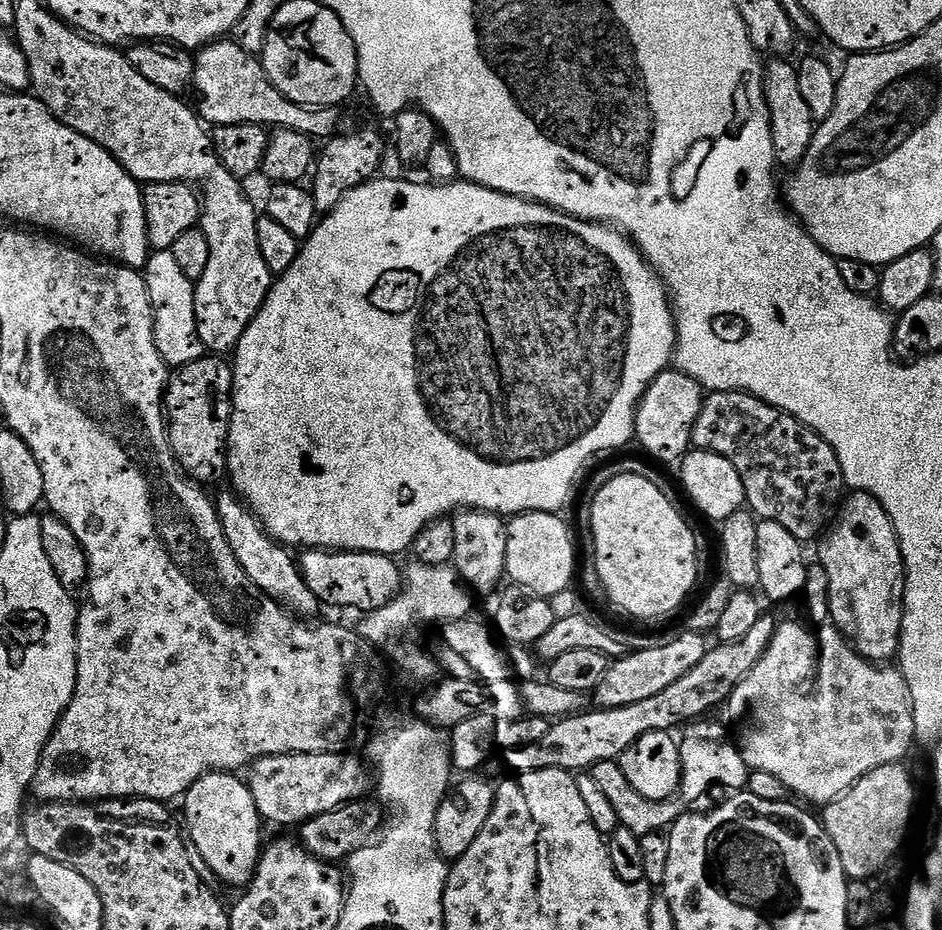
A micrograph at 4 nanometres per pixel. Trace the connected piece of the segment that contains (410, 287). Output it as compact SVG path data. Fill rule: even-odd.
M463 178L451 183L425 182L426 184L415 184L412 180L380 179L367 180L354 190L350 190L340 199L338 206L334 206L334 210L317 223L308 239L301 243L298 258L294 258L294 266L290 266L290 270L286 270L283 276L275 277L266 302L262 302L254 322L246 326L246 334L242 334L234 359L231 361L234 390L228 431L227 479L232 479L231 487L236 495L251 508L265 530L279 544L291 546L296 550L322 548L337 552L377 552L383 556L395 557L396 552L407 553L411 549L416 536L427 524L447 517L457 510L478 508L481 512L495 512L505 518L511 518L521 512L559 513L560 507L567 502L568 495L572 492L572 483L575 482L576 475L583 470L584 463L595 452L608 452L611 448L624 448L628 443L633 443L636 435L636 410L640 406L640 400L649 386L674 360L676 317L668 289L664 287L664 281L660 279L655 268L644 259L640 249L619 228L580 220L577 216L568 216L565 212L559 212L557 208L538 204L535 200L524 200L521 196L504 194L481 184L469 184Z

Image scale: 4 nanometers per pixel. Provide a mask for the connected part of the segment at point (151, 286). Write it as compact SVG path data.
M171 250L153 251L148 257L148 265L142 270L142 275L152 303L158 354L162 354L162 358L170 366L201 360L206 354L206 349L198 338L198 322L194 314L196 286L193 280L186 278L186 273L178 267L178 261L174 259Z

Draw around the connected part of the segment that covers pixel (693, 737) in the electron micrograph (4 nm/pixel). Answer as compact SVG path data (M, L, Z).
M701 718L689 723L683 729L683 732L685 731L684 740L682 736L684 773L680 779L678 799L651 800L650 798L642 798L642 794L638 794L638 790L634 790L634 786L630 786L630 782L626 782L624 771L620 769L619 763L615 760L598 762L590 769L594 782L598 782L602 794L606 794L606 798L614 805L614 811L618 813L618 822L621 828L634 830L634 834L641 838L652 836L655 832L662 831L661 833L663 833L665 830L671 829L673 822L682 815L679 800L688 804L684 806L692 806L695 805L692 804L695 800L702 799L715 784L721 784L724 788L732 788L728 790L740 790L747 785L744 783L747 782L748 776L750 777L750 769L744 760L744 755L739 750L737 741L733 737L731 740L727 730L718 721L712 719Z

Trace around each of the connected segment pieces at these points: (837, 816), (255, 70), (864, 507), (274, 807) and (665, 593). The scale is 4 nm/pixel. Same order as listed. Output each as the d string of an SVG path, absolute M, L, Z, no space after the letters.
M903 763L878 766L878 770L870 770L853 788L847 788L837 800L823 805L822 823L830 834L834 846L838 846L838 854L842 858L844 873L849 881L871 881L875 872L883 873L893 856L901 851L900 843L906 840L910 832L912 813L917 807L916 784L910 773L904 769Z
M224 38L205 47L199 56L191 87L194 92L196 88L200 95L199 115L209 125L262 124L269 130L298 130L298 134L306 134L316 142L324 142L337 135L341 127L339 107L310 108L306 104L290 102L290 98L286 98L276 89L274 82L270 82L263 63L249 52L244 52L242 46L233 44L231 39Z
M853 491L851 495L839 505L838 515L819 541L818 562L830 578L830 620L867 660L888 662L900 651L904 617L906 573L900 540L878 498L868 492Z
M343 751L291 752L254 761L246 783L252 792L254 806L258 806L261 821L299 826L318 814L326 814L353 800L365 799L374 784L373 773L363 759L344 755Z
M619 476L606 482L590 501L590 508L592 544L596 547L594 563L605 597L640 620L652 620L655 616L668 616L678 611L696 584L696 536L684 521L681 509L668 501L668 496L645 476Z

